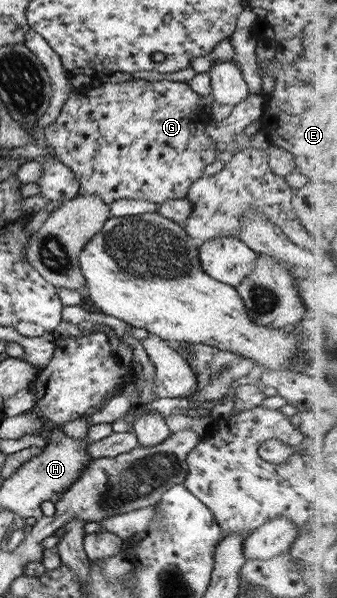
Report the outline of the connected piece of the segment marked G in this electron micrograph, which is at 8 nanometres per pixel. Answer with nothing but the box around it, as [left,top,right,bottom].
[43,78,216,204]

